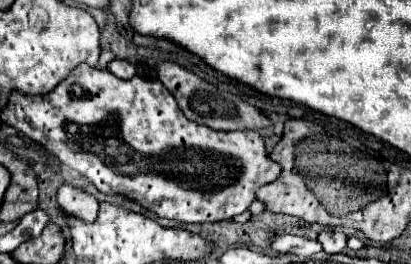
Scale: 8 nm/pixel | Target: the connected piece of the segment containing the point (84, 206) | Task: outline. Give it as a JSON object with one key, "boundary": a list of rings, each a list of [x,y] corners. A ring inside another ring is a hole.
{"boundary":[[[60,185],[58,189],[58,203],[66,213],[76,215],[82,221],[94,221],[96,213],[98,213],[98,199],[94,195],[90,195],[88,191],[74,187],[74,185]]]}

